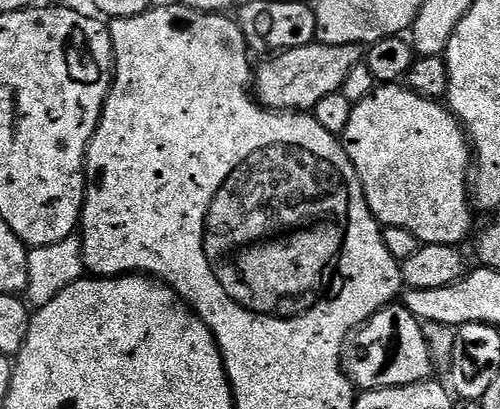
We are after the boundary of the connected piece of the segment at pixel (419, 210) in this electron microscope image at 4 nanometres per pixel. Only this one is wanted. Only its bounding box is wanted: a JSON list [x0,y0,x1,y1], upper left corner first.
[341,83,473,245]

